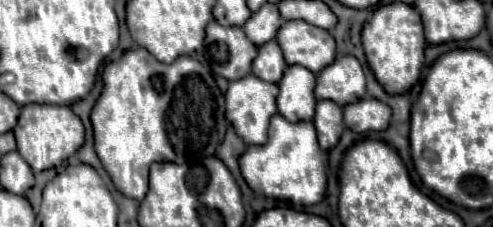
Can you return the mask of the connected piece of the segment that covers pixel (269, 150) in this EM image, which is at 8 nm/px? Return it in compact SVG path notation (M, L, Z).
M276 113L270 121L268 141L264 145L248 145L238 163L248 187L266 197L288 199L296 205L314 205L324 197L326 169L312 121L290 123Z

